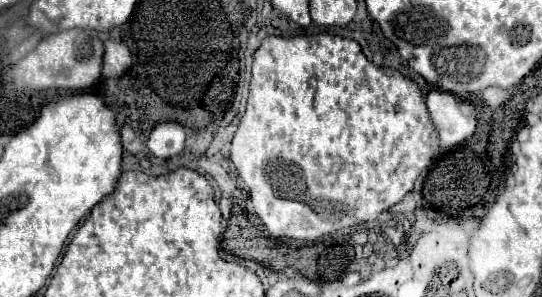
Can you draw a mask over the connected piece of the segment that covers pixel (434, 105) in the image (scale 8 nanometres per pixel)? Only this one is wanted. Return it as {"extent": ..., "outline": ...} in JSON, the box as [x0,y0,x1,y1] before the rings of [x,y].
{"extent":[426,89,476,150],"outline":[[[438,89],[426,95],[426,103],[440,135],[441,150],[455,149],[475,133],[476,111],[470,103]]]}

